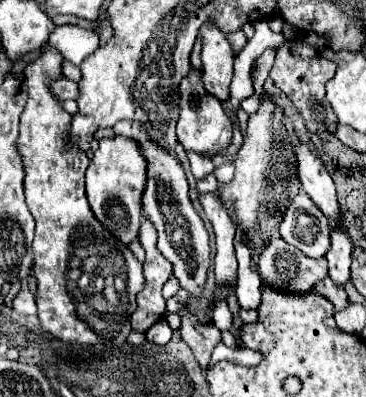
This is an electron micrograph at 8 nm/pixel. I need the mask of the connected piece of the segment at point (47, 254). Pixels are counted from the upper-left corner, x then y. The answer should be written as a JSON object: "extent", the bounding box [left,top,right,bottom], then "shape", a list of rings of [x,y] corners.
{"extent":[17,46,145,346],"shape":[[[45,46],[39,56],[29,62],[23,70],[23,84],[27,84],[27,106],[23,110],[21,118],[21,134],[17,140],[19,154],[25,164],[25,198],[29,212],[33,214],[37,226],[35,226],[35,240],[33,240],[33,252],[35,252],[35,278],[37,278],[37,316],[41,322],[41,328],[51,334],[53,338],[67,342],[67,344],[79,344],[79,346],[93,346],[99,342],[111,342],[111,344],[123,344],[131,332],[131,312],[137,308],[137,292],[145,288],[145,276],[143,276],[143,264],[135,258],[135,254],[119,242],[119,238],[113,240],[113,234],[105,228],[105,224],[99,224],[95,218],[87,196],[85,196],[85,170],[89,164],[89,158],[79,146],[71,144],[69,130],[73,116],[61,106],[57,96],[51,92],[51,84],[63,78],[63,54],[53,48]]]}

